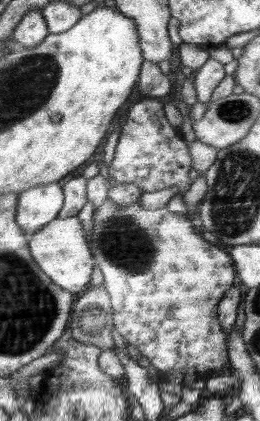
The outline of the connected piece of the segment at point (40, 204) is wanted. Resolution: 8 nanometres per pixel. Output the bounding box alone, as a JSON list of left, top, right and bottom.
[18,184,63,236]

